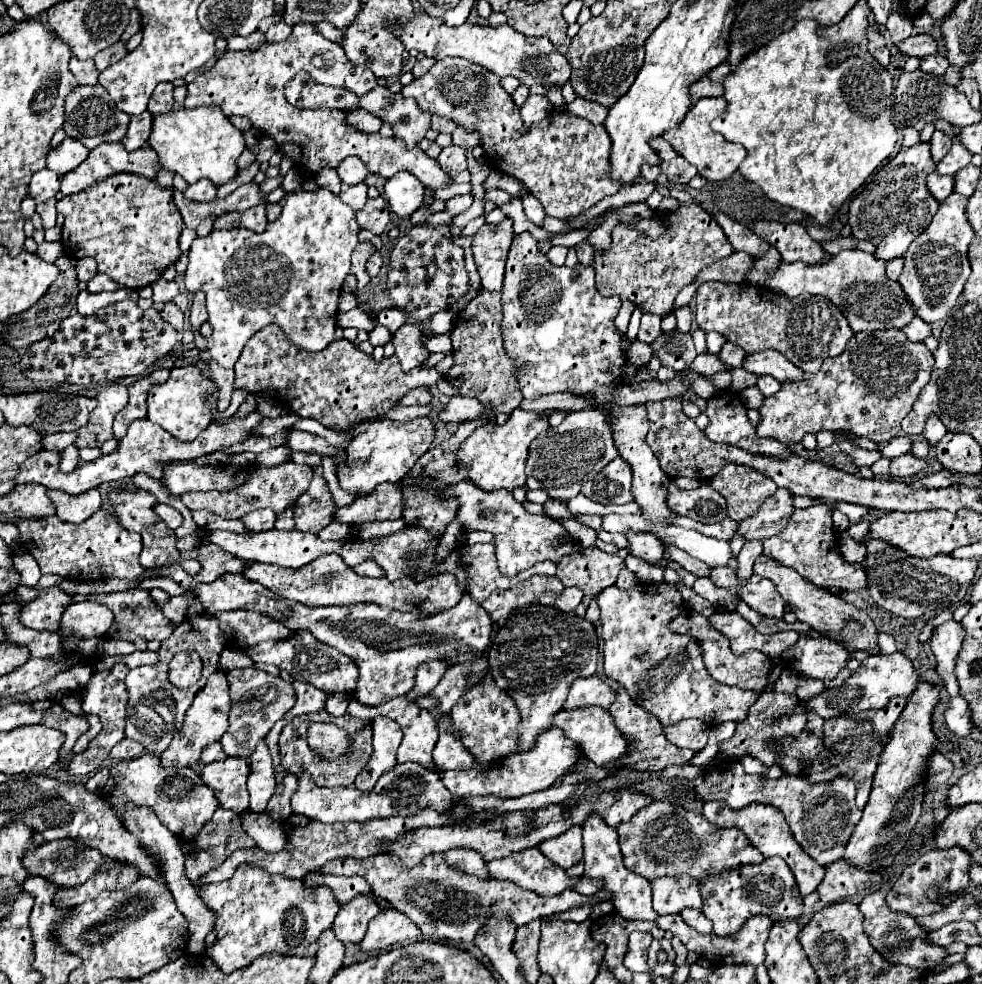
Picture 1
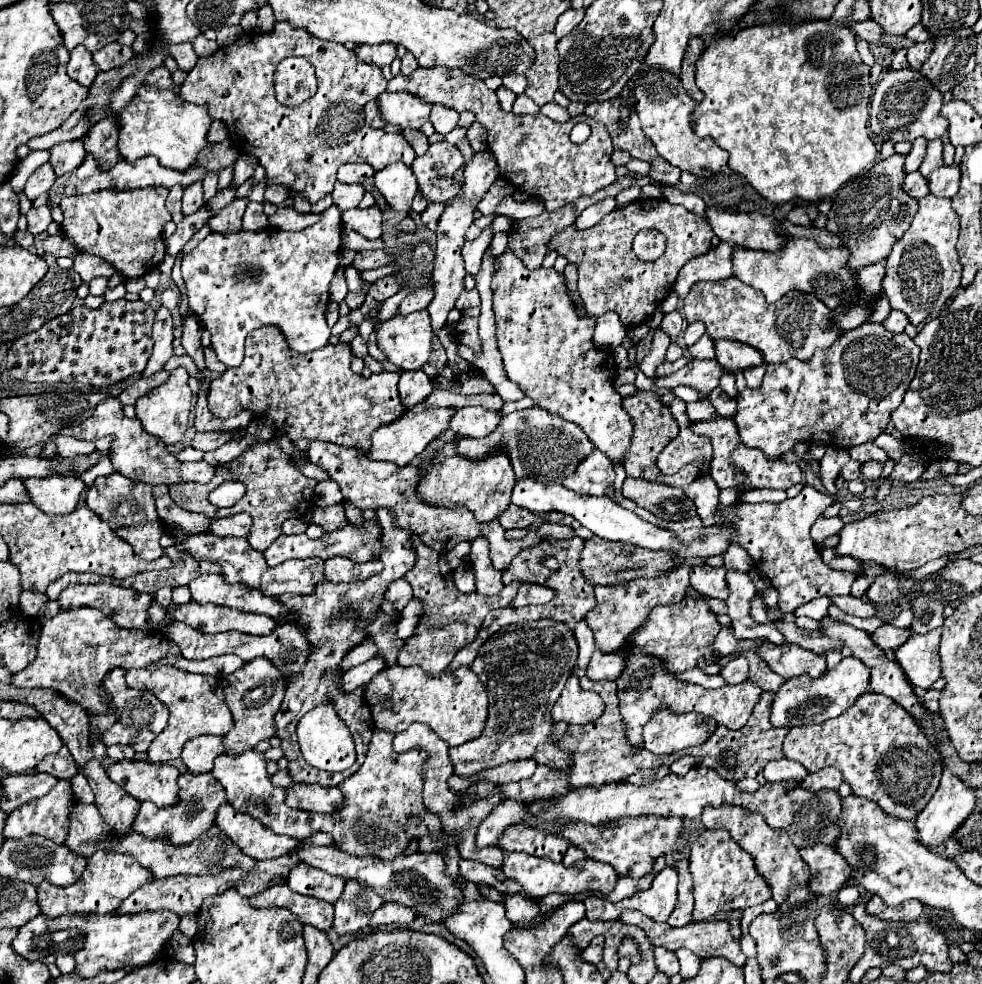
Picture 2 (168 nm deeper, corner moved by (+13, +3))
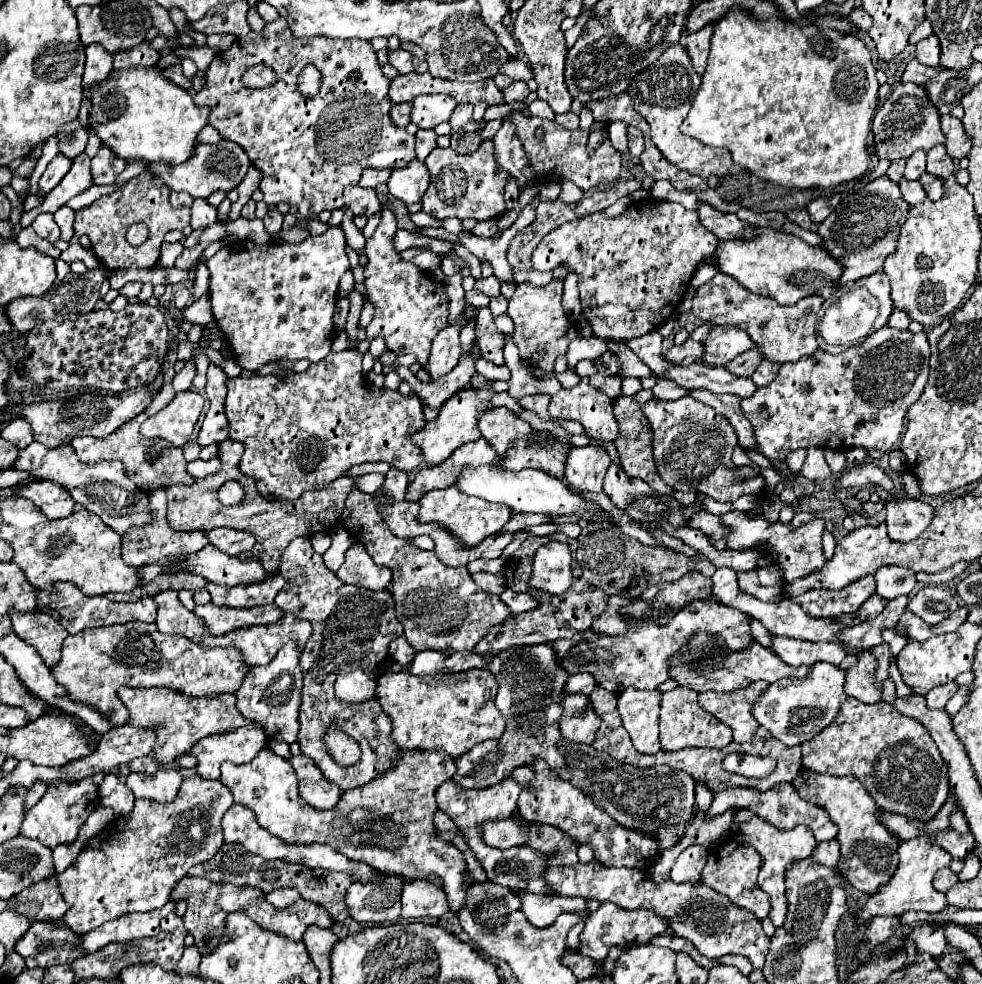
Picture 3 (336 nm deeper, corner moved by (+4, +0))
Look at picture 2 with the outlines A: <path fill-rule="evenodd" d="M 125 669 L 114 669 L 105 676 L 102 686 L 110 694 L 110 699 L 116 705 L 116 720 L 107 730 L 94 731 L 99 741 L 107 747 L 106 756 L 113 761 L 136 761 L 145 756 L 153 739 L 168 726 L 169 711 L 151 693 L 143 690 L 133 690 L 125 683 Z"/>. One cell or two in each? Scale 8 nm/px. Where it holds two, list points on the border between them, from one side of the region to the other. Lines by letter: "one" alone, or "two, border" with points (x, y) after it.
A: two, border (107, 747), (110, 744), (128, 744), (139, 756)

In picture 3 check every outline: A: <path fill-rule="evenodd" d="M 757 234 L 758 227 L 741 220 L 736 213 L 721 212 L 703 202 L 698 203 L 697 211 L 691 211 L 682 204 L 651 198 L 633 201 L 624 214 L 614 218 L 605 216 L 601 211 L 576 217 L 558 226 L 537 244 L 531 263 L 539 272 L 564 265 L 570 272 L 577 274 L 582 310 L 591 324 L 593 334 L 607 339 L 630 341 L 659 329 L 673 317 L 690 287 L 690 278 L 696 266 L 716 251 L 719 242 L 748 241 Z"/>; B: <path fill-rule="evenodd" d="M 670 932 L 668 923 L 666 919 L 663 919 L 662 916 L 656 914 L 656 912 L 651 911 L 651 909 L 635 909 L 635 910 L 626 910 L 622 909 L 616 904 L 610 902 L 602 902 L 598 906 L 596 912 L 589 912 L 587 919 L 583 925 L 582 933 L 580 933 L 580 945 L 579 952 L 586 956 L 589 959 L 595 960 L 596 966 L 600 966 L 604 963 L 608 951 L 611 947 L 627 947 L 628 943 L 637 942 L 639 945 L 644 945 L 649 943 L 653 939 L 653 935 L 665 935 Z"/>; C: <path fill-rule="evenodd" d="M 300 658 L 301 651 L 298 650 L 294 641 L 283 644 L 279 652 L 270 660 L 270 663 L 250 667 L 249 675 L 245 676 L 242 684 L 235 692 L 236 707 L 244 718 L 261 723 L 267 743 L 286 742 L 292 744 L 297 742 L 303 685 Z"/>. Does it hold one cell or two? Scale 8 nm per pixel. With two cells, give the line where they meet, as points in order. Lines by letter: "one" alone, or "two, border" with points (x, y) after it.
A: two, border (697, 211), (699, 221), (720, 241)
B: one
C: one

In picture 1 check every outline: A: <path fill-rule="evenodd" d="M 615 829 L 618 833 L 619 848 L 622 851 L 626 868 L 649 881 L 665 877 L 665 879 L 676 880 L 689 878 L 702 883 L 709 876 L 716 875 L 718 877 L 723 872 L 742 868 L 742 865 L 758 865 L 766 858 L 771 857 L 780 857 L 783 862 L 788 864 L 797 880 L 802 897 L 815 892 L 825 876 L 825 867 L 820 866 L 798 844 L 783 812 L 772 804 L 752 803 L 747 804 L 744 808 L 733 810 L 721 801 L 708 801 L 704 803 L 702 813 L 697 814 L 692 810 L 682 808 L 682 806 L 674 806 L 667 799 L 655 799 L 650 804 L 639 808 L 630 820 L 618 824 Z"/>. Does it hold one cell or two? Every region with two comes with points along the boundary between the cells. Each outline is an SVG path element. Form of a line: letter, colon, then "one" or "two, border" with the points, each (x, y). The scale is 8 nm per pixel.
A: two, border (701, 815), (716, 825), (737, 827), (761, 853), (764, 859)

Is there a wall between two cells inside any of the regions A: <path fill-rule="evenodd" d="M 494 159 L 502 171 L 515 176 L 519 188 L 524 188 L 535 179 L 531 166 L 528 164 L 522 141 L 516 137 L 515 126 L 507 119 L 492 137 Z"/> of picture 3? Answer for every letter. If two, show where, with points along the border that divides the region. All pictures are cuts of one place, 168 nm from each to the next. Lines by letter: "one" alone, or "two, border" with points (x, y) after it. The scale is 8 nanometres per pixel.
A: one

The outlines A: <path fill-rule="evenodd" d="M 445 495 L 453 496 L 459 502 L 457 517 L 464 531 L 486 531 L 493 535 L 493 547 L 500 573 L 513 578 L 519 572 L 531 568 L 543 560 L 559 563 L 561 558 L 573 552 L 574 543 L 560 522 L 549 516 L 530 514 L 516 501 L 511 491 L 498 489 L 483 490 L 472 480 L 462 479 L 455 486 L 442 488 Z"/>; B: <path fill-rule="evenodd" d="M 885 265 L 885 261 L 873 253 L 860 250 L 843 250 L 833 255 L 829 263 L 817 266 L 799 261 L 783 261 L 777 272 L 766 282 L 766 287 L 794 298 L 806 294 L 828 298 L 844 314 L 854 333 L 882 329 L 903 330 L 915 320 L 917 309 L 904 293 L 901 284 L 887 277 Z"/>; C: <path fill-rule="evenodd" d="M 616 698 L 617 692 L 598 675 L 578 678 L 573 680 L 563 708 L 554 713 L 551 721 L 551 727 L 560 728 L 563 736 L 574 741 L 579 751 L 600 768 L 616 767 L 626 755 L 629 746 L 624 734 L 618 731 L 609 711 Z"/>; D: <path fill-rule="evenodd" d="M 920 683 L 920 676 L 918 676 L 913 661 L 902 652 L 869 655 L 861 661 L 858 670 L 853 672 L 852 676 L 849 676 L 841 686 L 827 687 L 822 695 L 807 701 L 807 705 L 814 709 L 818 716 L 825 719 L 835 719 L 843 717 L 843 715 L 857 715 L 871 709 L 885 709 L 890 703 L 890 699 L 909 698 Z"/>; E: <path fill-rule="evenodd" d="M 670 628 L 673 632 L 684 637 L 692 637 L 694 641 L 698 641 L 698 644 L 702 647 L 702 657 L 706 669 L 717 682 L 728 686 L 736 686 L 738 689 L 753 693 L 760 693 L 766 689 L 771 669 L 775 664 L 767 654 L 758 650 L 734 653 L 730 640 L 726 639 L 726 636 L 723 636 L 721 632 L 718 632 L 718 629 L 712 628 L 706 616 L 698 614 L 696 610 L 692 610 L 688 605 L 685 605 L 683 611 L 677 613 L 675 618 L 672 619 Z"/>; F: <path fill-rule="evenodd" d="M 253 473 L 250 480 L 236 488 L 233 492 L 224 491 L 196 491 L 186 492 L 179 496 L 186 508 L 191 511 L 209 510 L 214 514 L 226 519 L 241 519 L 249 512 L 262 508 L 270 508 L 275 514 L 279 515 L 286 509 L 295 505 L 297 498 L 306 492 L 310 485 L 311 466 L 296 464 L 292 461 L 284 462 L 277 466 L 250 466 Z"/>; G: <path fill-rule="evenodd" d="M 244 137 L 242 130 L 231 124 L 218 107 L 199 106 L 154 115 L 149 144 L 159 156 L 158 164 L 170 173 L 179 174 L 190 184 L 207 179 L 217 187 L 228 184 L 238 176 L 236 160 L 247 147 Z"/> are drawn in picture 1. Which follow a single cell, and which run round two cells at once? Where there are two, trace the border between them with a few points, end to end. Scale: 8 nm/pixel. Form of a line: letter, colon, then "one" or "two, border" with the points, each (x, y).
A: one
B: one
C: two, border (563, 707), (600, 705), (608, 709)
D: one
E: one
F: one
G: one

